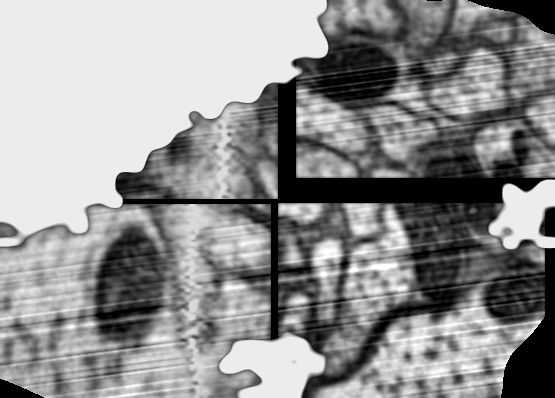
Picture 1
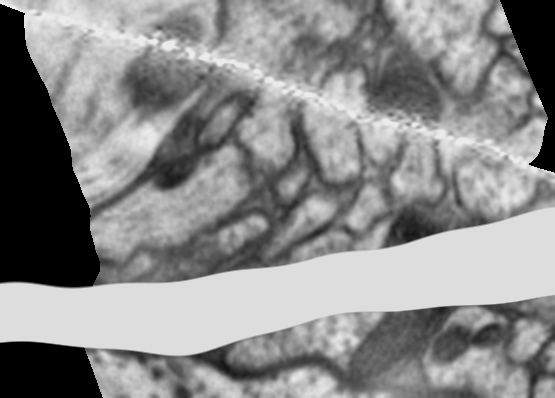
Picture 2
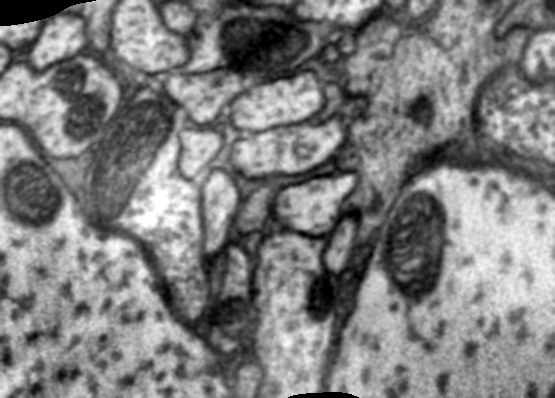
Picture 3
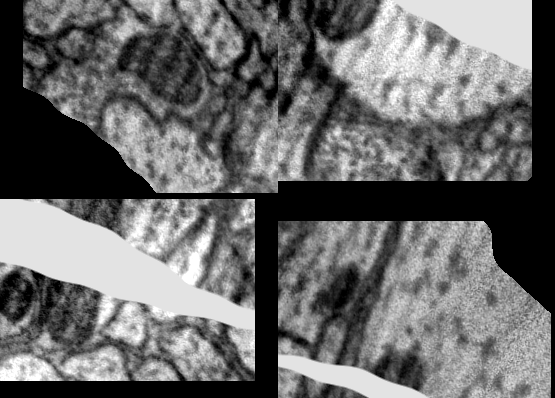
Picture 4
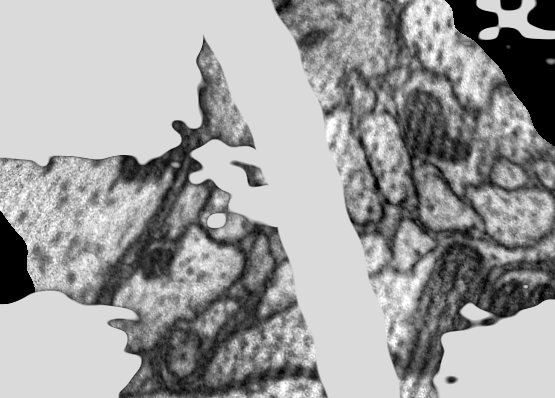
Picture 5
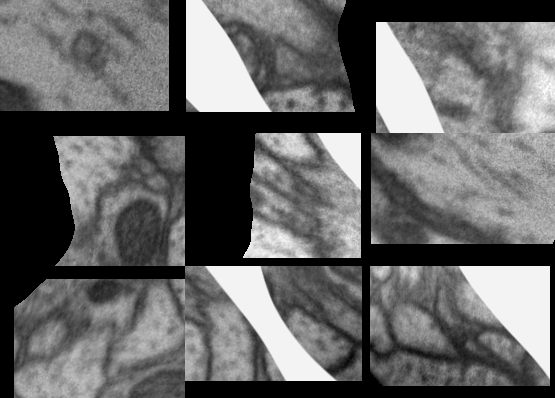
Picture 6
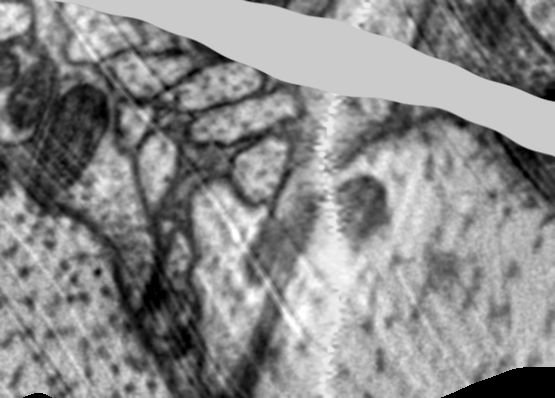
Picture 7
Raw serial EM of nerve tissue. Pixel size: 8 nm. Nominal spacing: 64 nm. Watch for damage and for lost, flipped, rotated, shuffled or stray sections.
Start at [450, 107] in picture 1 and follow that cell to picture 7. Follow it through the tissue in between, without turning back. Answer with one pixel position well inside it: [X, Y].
[97, 34]

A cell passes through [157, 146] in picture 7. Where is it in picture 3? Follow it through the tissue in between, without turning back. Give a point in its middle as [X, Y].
[220, 198]

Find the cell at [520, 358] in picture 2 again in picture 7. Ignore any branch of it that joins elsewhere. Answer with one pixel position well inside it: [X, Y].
[4, 19]

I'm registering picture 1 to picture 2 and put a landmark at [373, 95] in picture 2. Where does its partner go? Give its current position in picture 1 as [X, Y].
[324, 89]

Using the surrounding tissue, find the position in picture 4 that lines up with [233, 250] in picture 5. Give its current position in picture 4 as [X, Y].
[250, 288]

